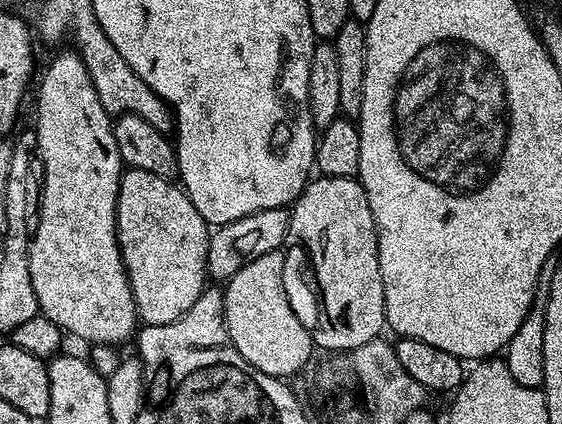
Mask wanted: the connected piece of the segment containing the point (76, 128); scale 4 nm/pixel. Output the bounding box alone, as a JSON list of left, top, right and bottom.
[29,50,140,346]

